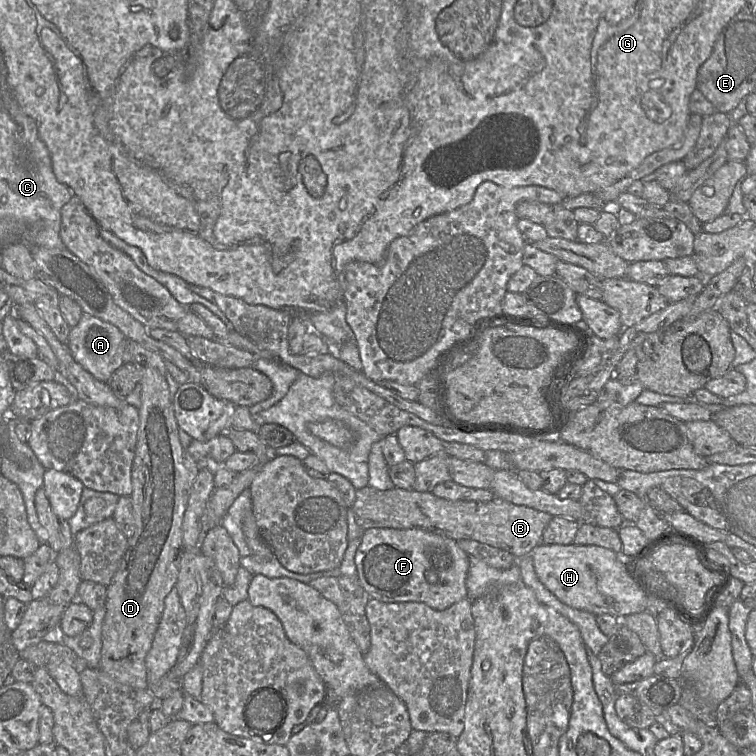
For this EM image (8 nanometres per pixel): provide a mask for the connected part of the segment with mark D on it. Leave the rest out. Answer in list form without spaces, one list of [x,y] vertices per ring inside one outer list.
[[[137,342],[127,343],[132,361],[144,370],[141,406],[138,409],[139,428],[132,465],[132,514],[135,530],[128,539],[126,551],[120,565],[107,585],[105,600],[105,617],[102,624],[102,648],[98,669],[119,683],[133,688],[147,690],[147,670],[145,657],[152,646],[152,641],[160,622],[164,600],[175,587],[179,573],[179,559],[182,551],[182,523],[186,511],[192,485],[199,469],[197,462],[188,451],[182,447],[178,436],[178,424],[174,416],[166,374],[165,360],[159,354],[152,352]]]

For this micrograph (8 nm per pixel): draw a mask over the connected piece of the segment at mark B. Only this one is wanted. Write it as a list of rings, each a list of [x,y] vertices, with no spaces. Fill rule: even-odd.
[[[366,486],[356,490],[352,505],[357,524],[363,529],[421,528],[454,540],[471,539],[507,551],[520,558],[542,543],[542,533],[553,516],[532,508],[515,505],[495,497],[487,503],[451,501],[430,492],[408,491],[399,488],[377,490]]]

